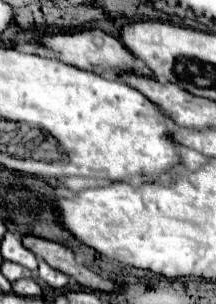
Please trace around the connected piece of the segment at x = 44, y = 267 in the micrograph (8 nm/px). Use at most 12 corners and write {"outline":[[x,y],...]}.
{"outline":[[39,258],[39,278],[53,288],[63,288],[71,276],[51,268]]}

